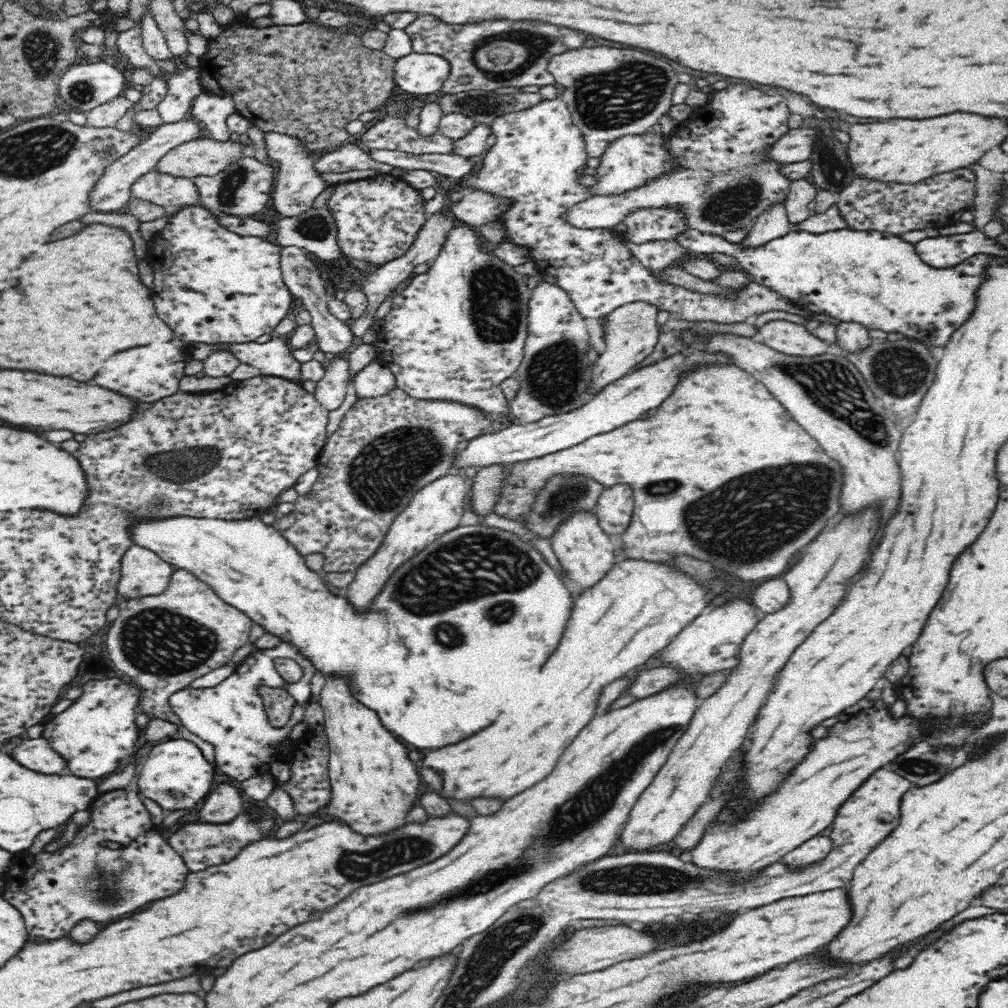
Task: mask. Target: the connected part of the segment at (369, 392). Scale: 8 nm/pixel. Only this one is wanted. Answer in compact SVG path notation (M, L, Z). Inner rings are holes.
M376 357L356 373L351 383L354 385L357 400L383 397L397 387L394 373L380 364Z

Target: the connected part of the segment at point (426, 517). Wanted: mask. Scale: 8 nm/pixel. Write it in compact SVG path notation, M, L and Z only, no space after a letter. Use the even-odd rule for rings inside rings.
M450 472L448 475L437 478L413 493L407 508L398 513L390 524L382 544L378 550L362 562L354 572L354 578L346 589L342 590L348 603L356 613L367 613L374 599L382 592L384 585L389 581L395 570L416 556L426 546L438 540L445 532L458 527L460 518L464 514L468 480L463 474Z

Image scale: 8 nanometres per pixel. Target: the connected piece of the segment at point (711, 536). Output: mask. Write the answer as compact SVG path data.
M720 363L695 366L697 368L691 369L688 373L682 373L672 394L653 413L650 413L647 419L626 423L610 432L587 438L576 446L546 454L540 458L504 465L502 471L506 475L506 480L502 482L500 490L496 494L498 498L496 498L497 502L492 512L502 518L516 520L527 526L527 516L531 513L537 494L552 477L558 475L574 475L594 479L605 489L616 485L628 485L634 495L634 510L629 527L617 540L623 545L619 557L642 558L642 560L650 560L650 562L666 562L668 564L668 562L672 562L670 556L674 556L674 554L690 554L698 560L710 562L716 570L732 576L734 580L742 580L742 582L744 580L760 580L760 578L768 578L768 576L776 576L776 574L784 572L792 554L796 554L800 548L804 548L808 542L812 542L812 538L816 538L816 534L826 526L826 520L830 520L832 516L836 516L840 512L838 494L840 494L840 486L842 486L842 468L838 468L838 462L834 462L830 456L824 454L824 450L818 446L818 442L814 442L802 430L802 426L798 426L790 418L790 414L786 414L784 406L778 400L774 400L772 394L766 390L766 386L758 382L749 372L734 365Z

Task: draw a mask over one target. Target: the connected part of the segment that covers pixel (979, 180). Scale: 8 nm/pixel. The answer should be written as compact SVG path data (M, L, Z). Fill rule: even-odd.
M980 162L970 164L968 169L976 176L976 193L973 204L974 218L971 223L974 231L981 232L984 226L993 218L993 213L1000 196L998 191L1003 181L1003 173L992 172L984 168Z

